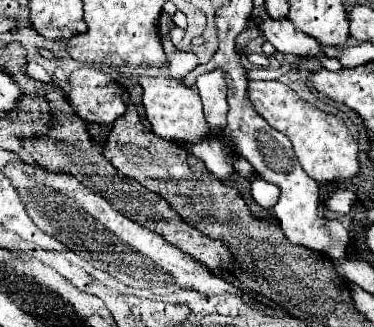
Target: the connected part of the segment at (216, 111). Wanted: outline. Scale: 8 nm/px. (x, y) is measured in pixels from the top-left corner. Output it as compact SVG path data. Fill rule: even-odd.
M214 69L210 73L202 73L196 79L196 89L204 105L204 117L210 129L224 129L226 127L226 79L222 69Z

